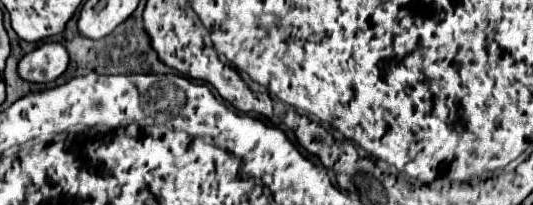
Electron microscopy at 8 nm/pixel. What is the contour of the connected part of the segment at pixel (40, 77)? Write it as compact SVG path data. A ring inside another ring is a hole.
M45 43L19 61L19 75L33 83L55 81L69 67L71 55L61 43Z

